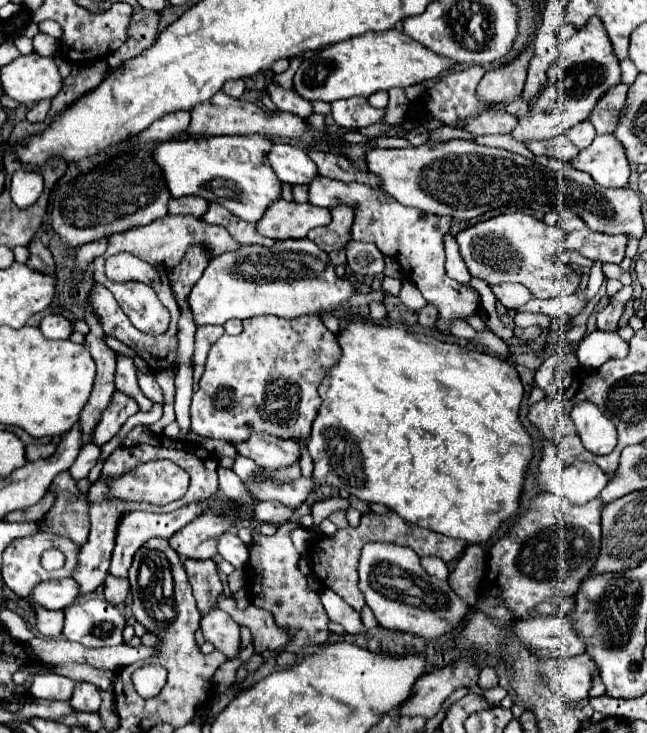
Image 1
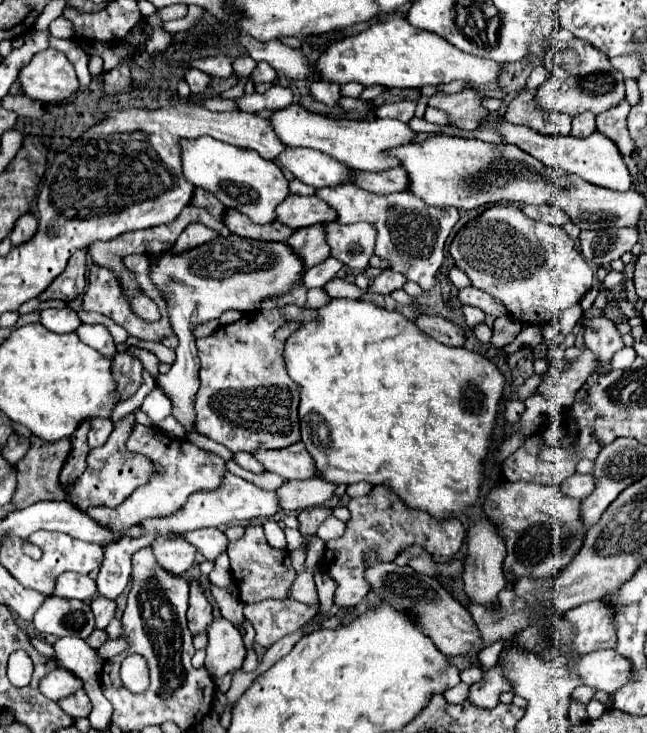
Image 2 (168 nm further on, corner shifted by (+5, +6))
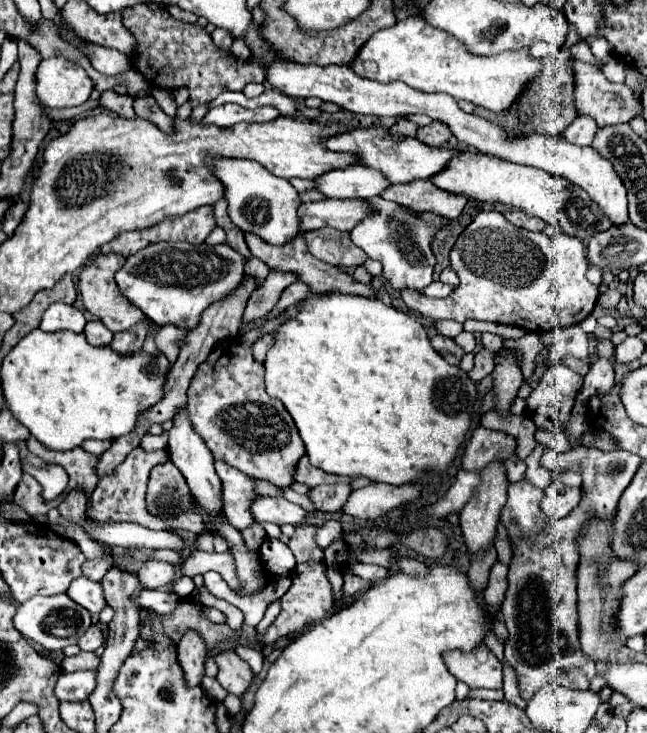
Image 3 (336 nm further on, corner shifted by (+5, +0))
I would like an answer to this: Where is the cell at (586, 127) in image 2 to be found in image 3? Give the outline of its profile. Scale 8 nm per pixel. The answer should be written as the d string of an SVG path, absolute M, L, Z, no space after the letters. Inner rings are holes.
M576 116L576 120L564 130L564 138L578 146L590 146L598 126L590 116Z

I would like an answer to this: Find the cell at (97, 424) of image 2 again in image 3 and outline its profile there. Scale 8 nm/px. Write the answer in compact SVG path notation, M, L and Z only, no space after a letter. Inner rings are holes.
M88 440L86 444L82 444L82 448L84 448L86 452L92 452L94 456L98 456L98 454L106 452L106 450L110 448L110 444L112 444L112 442L108 442L108 440Z

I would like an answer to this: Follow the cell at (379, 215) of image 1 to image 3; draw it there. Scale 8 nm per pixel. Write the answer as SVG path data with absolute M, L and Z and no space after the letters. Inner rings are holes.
M380 196L368 198L366 216L350 230L352 242L362 248L372 260L382 262L382 276L392 284L394 290L416 290L422 292L432 282L432 272L436 264L436 256L432 252L432 242L440 228L434 228L424 218L420 218L414 210L406 210L406 206L394 204Z

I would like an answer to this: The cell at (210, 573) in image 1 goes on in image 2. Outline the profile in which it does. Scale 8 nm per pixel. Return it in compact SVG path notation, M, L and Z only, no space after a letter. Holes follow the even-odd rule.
M196 582L190 584L190 608L188 608L188 628L192 636L198 636L206 632L208 624L212 622L212 606L208 598L202 594L200 586Z

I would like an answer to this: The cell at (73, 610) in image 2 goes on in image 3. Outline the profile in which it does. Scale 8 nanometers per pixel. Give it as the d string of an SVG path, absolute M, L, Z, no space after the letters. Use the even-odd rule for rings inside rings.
M56 594L56 596L38 596L26 600L14 616L14 626L16 630L32 640L44 646L46 650L64 650L66 646L78 644L82 634L90 626L90 612L82 610L82 606L74 604L66 594Z

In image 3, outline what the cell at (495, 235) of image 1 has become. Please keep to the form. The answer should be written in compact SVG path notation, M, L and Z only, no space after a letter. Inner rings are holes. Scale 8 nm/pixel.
M488 210L480 212L468 226L466 230L458 236L452 252L450 252L450 266L460 278L460 286L450 294L448 298L434 300L424 294L418 294L414 290L402 290L402 300L406 302L408 308L418 310L420 314L434 318L434 320L444 320L452 318L456 322L466 322L470 318L474 320L488 320L488 322L498 322L498 324L510 324L518 326L526 332L546 332L546 330L562 330L574 324L580 324L586 316L590 316L596 300L598 300L598 286L592 284L586 278L588 272L588 260L584 252L584 244L578 238L570 238L566 234L556 234L556 236L546 236L544 232L528 232L512 226L502 212ZM518 236L518 238L516 238ZM526 260L538 262L538 266L532 264L528 266Z

